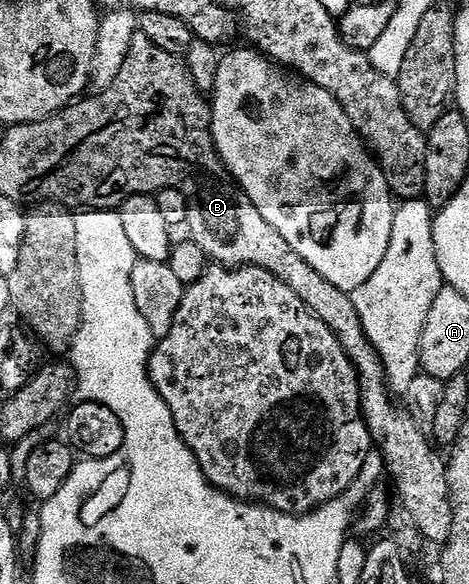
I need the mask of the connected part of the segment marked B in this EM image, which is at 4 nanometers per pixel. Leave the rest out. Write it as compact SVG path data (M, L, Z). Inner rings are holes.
M136 33L116 80L129 84L127 96L133 102L137 100L135 94L145 94L141 98L141 102L145 100L145 110L149 110L149 100L157 100L161 96L165 98L167 92L175 92L175 96L179 98L179 116L163 116L161 120L167 134L173 134L169 136L173 140L165 138L165 144L169 142L169 146L175 148L155 152L155 148L151 148L155 138L145 136L145 142L141 142L141 154L137 154L137 160L141 160L137 162L137 168L107 168L107 164L113 160L109 158L109 150L113 150L111 136L113 132L121 132L123 128L89 128L89 132L80 137L75 149L66 157L68 159L65 163L56 165L41 180L25 184L21 199L50 200L68 208L107 208L115 204L111 202L122 203L125 196L155 196L163 189L179 189L179 168L189 168L189 190L184 193L188 200L186 225L195 234L207 234L207 242L202 243L202 248L208 259L228 268L260 266L273 272L273 276L289 284L293 292L301 296L304 304L339 338L339 343L345 348L349 360L359 374L363 418L367 421L372 443L383 453L386 469L395 477L395 486L399 489L398 501L413 512L428 543L446 543L447 537L451 535L453 512L444 455L438 454L440 451L433 445L428 431L393 397L381 356L365 334L361 316L353 304L351 294L329 284L329 280L325 280L325 276L321 276L317 268L305 264L305 260L301 260L301 256L297 256L297 252L289 248L285 236L281 236L281 232L277 232L277 228L273 228L273 224L269 224L269 220L265 220L265 216L257 212L257 204L249 200L247 193L227 170L215 147L215 137L211 134L211 107L208 99L195 85L186 61L180 55L165 52L165 48L157 48L153 40ZM195 154L207 158L207 164L219 172L221 182L215 184L203 172L203 168L189 158Z

